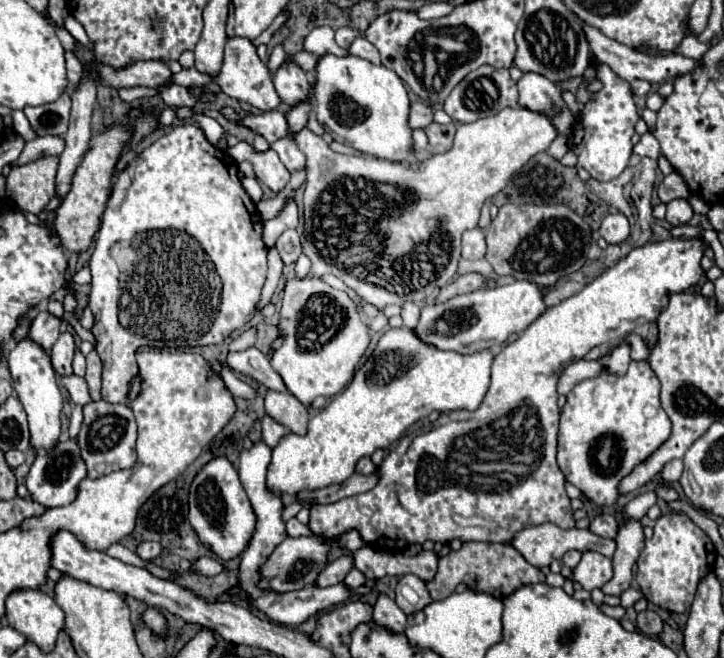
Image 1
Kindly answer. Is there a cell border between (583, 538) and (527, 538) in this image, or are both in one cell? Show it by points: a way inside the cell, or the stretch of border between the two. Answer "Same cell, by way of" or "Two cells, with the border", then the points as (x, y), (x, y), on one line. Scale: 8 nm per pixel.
Same cell, by way of (580, 535)

